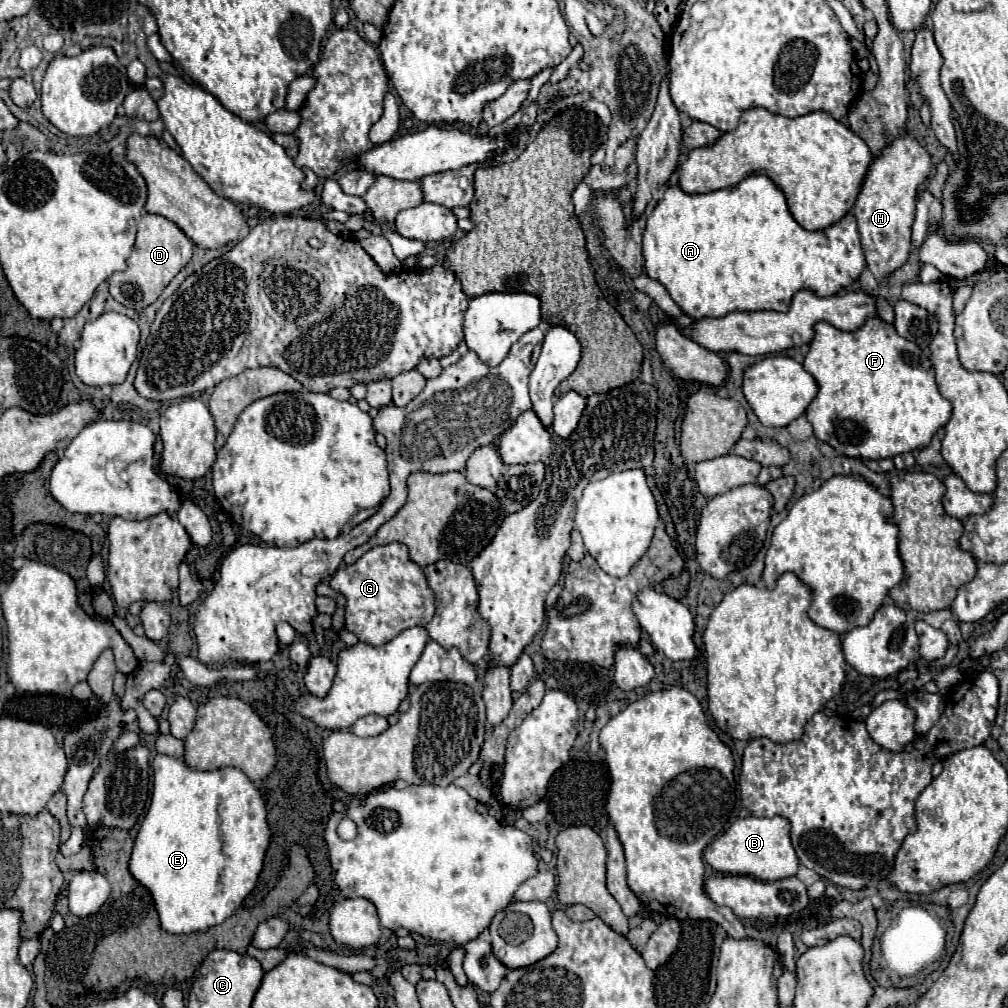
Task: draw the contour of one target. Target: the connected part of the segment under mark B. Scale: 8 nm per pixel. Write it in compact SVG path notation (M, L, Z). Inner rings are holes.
M782 816L738 818L704 850L704 862L724 874L742 874L766 882L790 878L798 872L800 866L800 860L790 842L790 822Z

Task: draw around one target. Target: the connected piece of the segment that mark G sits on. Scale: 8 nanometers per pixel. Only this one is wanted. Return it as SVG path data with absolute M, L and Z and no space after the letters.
M392 542L374 546L358 562L338 568L330 578L330 588L346 598L344 624L360 642L380 646L412 626L426 626L436 612L436 596L428 586L424 570L410 560L408 546Z

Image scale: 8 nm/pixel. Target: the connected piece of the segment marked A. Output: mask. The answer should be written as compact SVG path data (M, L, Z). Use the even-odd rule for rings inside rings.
M764 174L708 194L686 194L678 184L670 184L644 230L648 276L664 284L692 320L744 310L786 312L798 290L832 296L852 284L864 266L854 214L826 230L808 232L794 222L784 192Z

